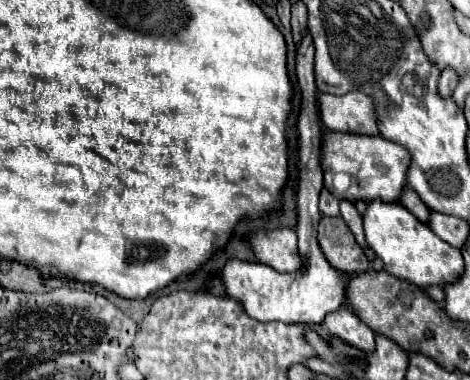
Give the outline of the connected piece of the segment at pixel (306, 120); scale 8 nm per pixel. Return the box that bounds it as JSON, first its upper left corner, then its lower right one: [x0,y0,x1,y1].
[221,34,347,324]

